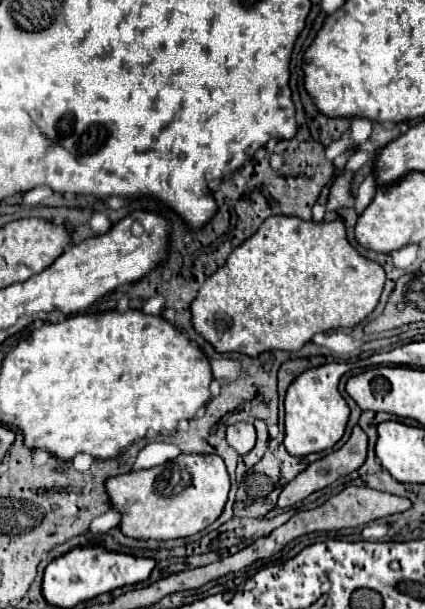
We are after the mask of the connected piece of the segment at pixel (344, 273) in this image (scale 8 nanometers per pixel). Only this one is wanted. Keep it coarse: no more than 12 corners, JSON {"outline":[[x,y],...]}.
{"outline":[[272,216],[190,304],[216,352],[352,328],[386,274],[334,222]]}

